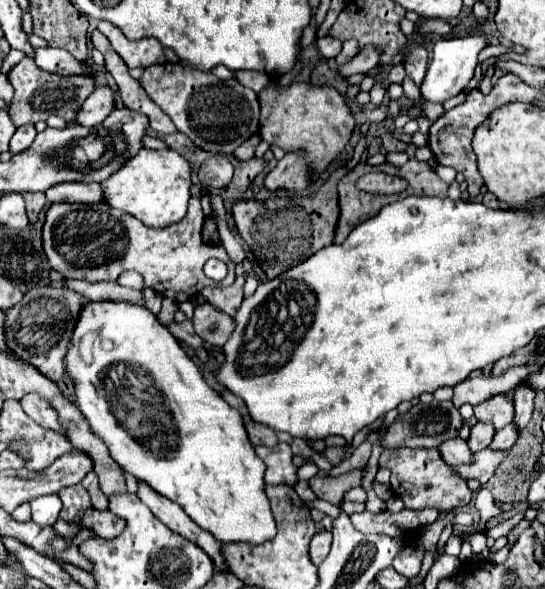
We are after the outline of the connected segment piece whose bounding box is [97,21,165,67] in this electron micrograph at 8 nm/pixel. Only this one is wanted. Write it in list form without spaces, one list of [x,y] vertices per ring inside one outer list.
[[[101,21],[97,27],[113,45],[113,49],[121,55],[121,59],[129,67],[151,67],[155,63],[163,63],[163,45],[155,37],[143,37],[139,41],[129,41],[115,25]]]

